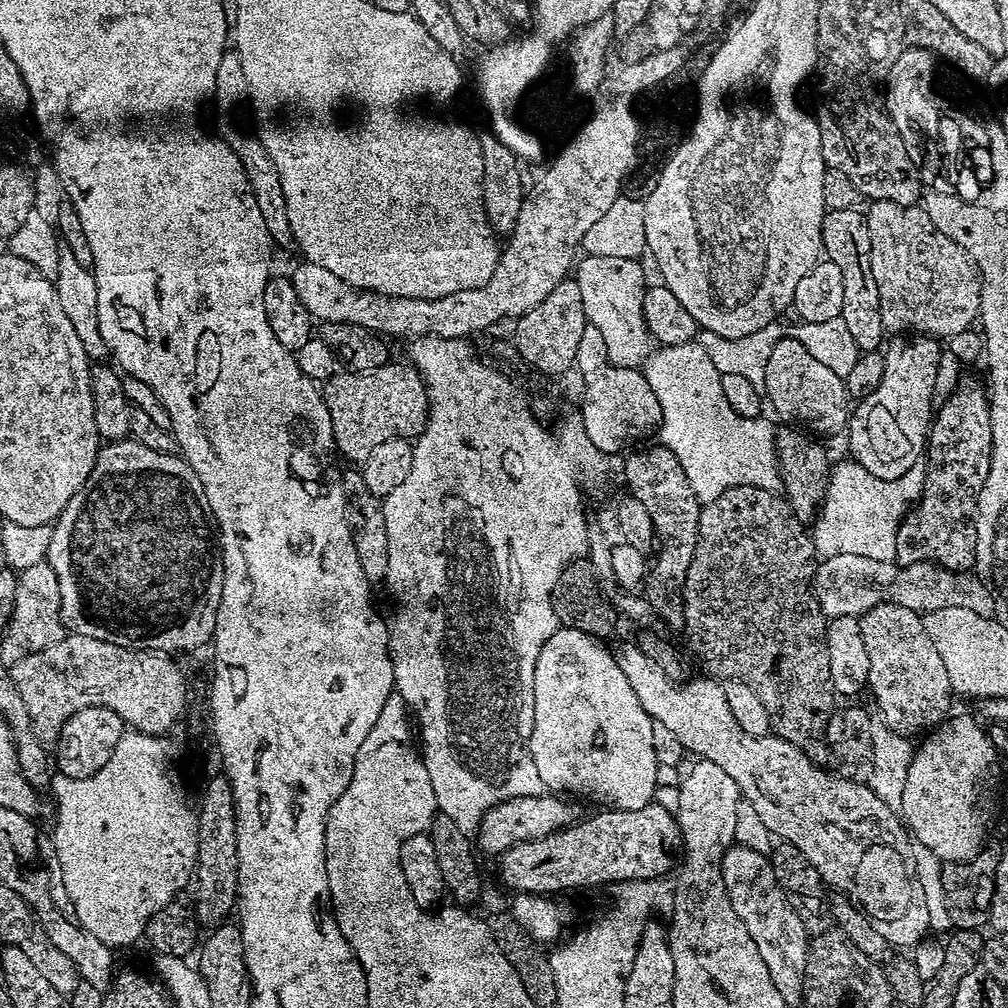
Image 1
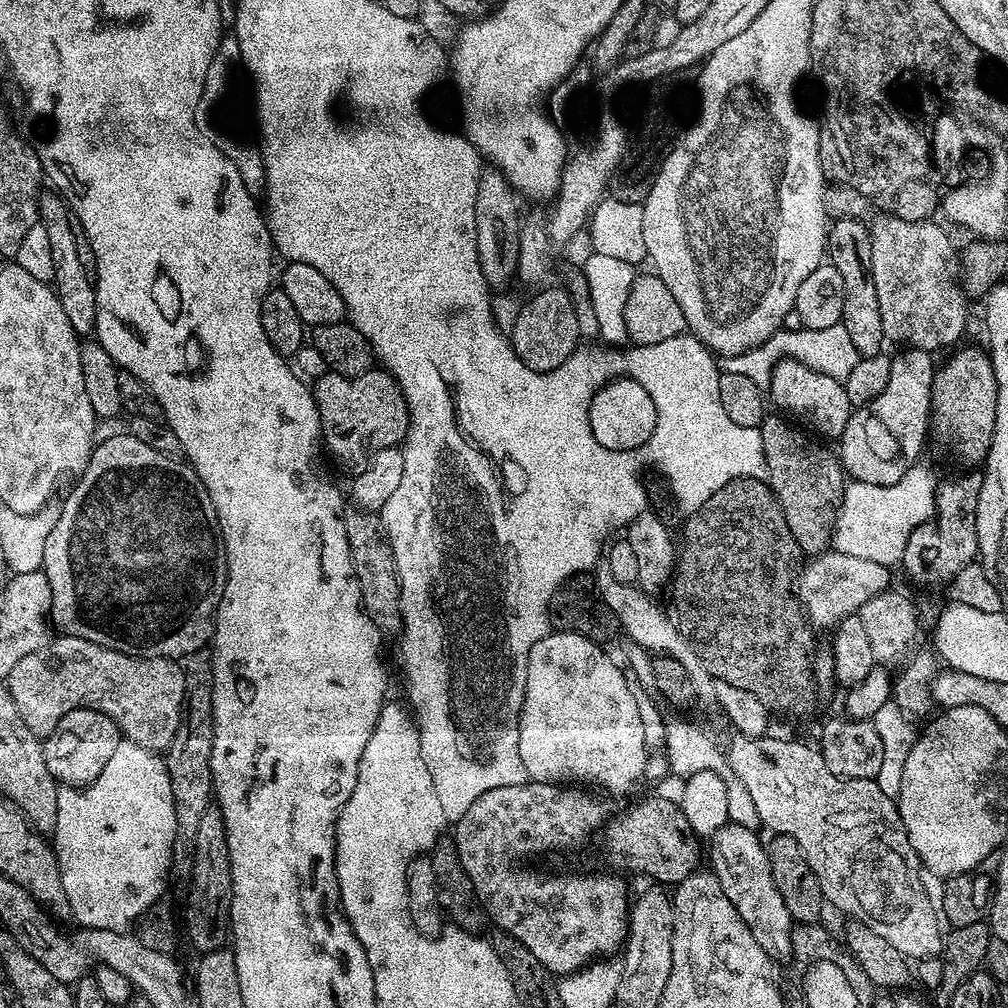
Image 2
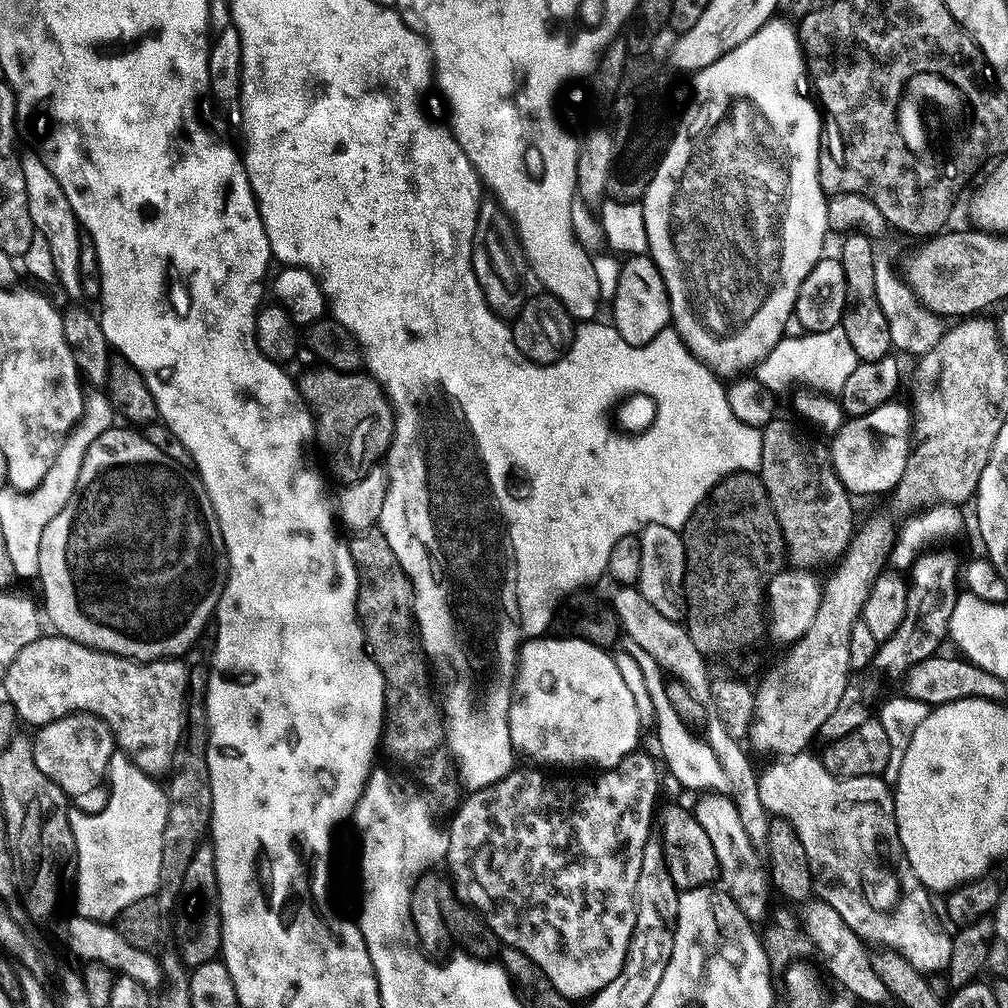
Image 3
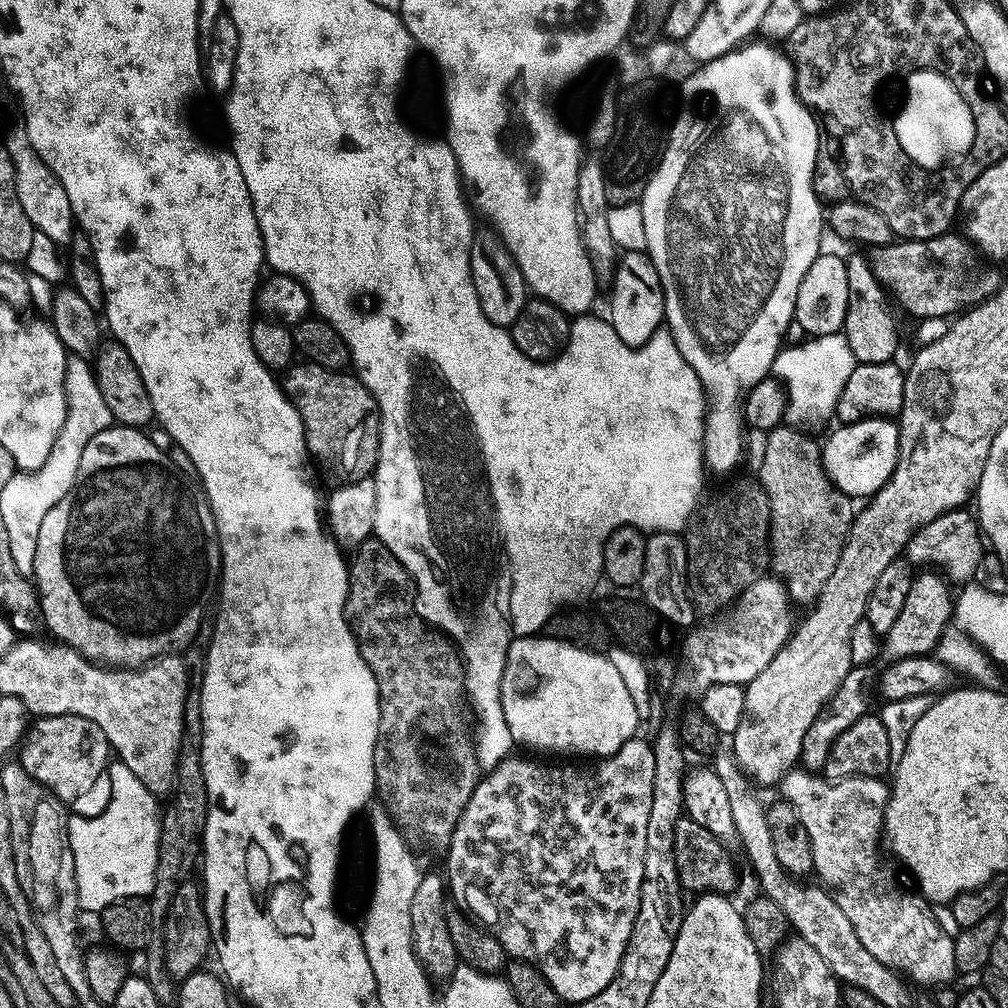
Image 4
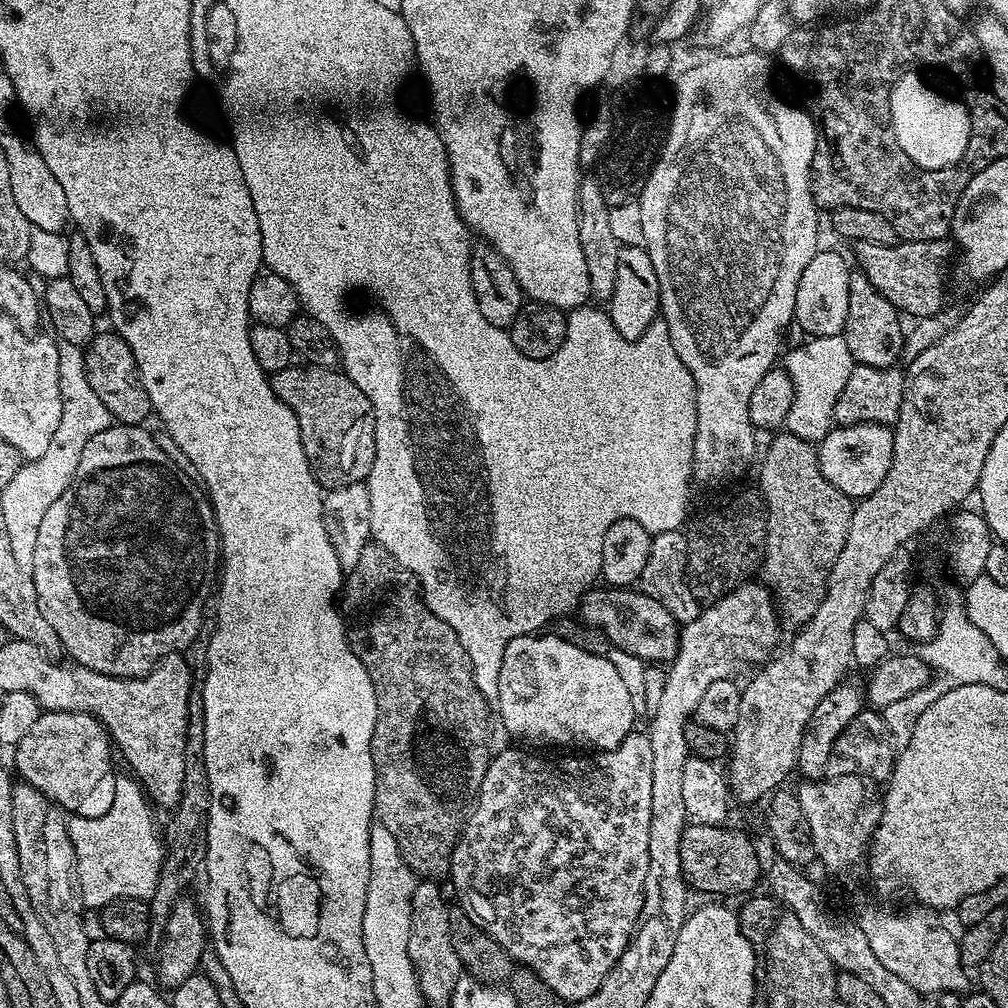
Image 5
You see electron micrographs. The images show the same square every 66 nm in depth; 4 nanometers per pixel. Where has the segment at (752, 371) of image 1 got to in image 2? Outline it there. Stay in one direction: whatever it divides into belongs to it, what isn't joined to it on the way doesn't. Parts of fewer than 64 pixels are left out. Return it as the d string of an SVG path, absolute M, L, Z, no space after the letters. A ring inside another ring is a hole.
M842 322L834 326L826 326L826 330L810 330L803 326L795 327L785 327L783 330L774 333L764 344L746 350L742 354L723 357L723 371L730 374L749 374L750 366L748 364L773 366L780 360L790 358L804 363L815 371L829 375L830 378L843 382L850 374L850 370L854 370L854 366L858 366L861 357L858 350L854 350L854 341L850 339L850 334Z

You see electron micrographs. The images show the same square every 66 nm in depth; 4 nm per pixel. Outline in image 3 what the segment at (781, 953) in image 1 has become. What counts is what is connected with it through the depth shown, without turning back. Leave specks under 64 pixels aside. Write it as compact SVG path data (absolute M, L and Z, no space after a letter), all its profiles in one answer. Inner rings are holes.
M708 794L704 797L705 800L694 808L694 819L702 826L702 830L706 830L710 846L714 846L714 858L718 858L720 867L719 883L723 891L727 892L730 898L734 898L738 910L742 910L748 920L764 920L768 916L768 903L771 902L772 896L774 897L765 857L756 853L757 845L752 843L750 835L746 834L731 795Z

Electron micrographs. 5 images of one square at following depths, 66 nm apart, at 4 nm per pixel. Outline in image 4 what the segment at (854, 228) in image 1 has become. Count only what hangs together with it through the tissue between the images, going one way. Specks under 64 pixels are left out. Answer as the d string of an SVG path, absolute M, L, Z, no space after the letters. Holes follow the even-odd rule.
M848 256L845 259L846 282L850 286L850 294L846 302L846 318L844 319L843 334L846 342L850 342L850 350L854 350L857 364L877 364L889 362L899 346L896 337L896 322L888 313L888 302L884 298L885 287L876 275L873 265L864 256Z

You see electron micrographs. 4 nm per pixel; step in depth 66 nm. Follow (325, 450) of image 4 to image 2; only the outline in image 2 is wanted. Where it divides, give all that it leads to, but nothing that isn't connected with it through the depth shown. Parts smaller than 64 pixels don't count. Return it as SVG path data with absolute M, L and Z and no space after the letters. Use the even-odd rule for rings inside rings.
M331 370L325 371L325 376L320 376L316 380L316 384L313 383L311 385L312 396L316 399L316 405L318 406L318 414L320 415L320 435L322 437L322 444L325 449L328 448L330 451L336 455L336 460L341 464L344 468L349 468L352 474L357 474L363 471L364 467L371 460L371 456L377 454L378 450L385 450L387 447L397 447L403 445L404 436L408 432L408 403L406 402L406 398L402 394L402 390L400 389L400 384L396 379L390 375L387 370L379 370L380 372L376 372L377 370L369 370L364 372L360 376L343 376L342 374L338 374L337 372L333 372Z

